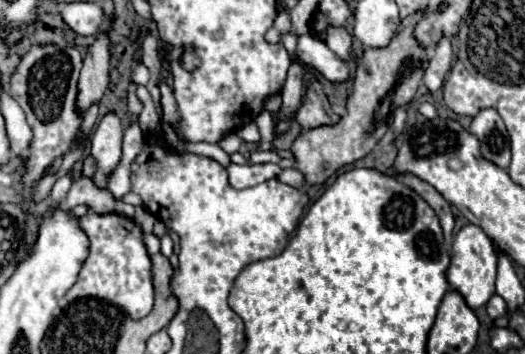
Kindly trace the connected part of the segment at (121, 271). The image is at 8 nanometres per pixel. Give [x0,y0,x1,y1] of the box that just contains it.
[65,208,153,320]

